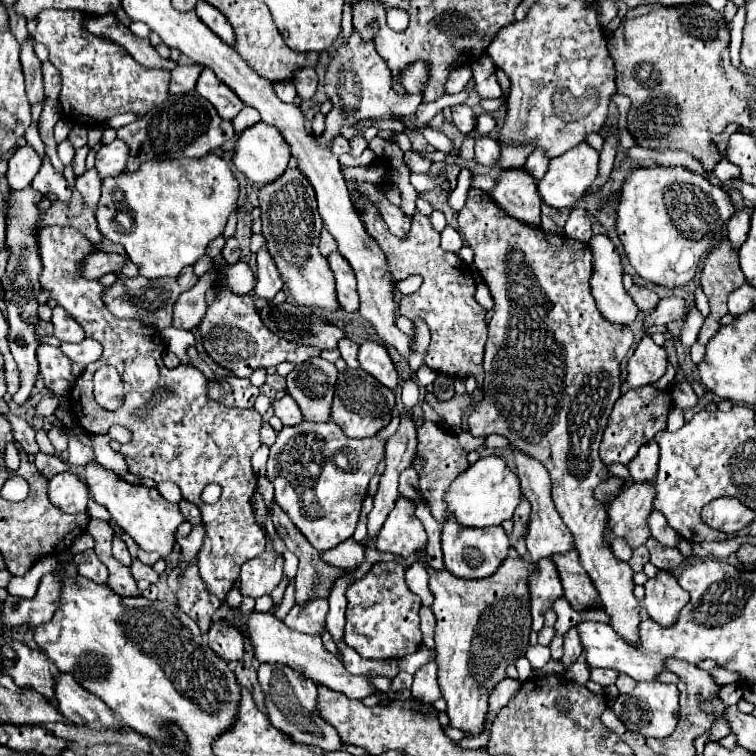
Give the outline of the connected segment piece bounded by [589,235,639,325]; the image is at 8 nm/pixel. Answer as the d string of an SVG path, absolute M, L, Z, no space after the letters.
M593 235L591 241L589 241L589 247L591 247L591 253L593 253L593 275L591 275L591 295L597 303L597 309L601 311L601 315L611 321L611 323L619 323L619 325L629 325L639 309L637 305L633 303L633 299L627 295L627 291L623 289L623 283L621 283L621 273L623 273L623 267L621 267L621 257L615 249L615 245L611 243L609 237L605 235Z

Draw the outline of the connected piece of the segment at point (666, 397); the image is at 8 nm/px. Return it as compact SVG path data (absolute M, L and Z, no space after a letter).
M647 385L641 389L631 389L625 395L621 395L609 415L609 423L601 439L601 447L599 447L601 461L605 465L611 465L611 463L627 465L635 457L641 445L649 443L655 437L655 433L665 429L669 409L671 409L671 389L661 391Z

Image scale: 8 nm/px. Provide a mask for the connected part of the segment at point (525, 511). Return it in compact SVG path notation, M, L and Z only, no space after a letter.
M521 495L521 503L513 515L513 521L515 521L515 529L513 529L513 535L511 535L511 543L517 543L519 535L523 535L523 521L529 517L531 513L531 503L527 501L525 495Z

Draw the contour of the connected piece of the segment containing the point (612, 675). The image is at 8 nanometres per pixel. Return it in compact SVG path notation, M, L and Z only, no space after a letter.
M591 669L591 679L599 685L613 685L617 681L619 671L615 669Z

